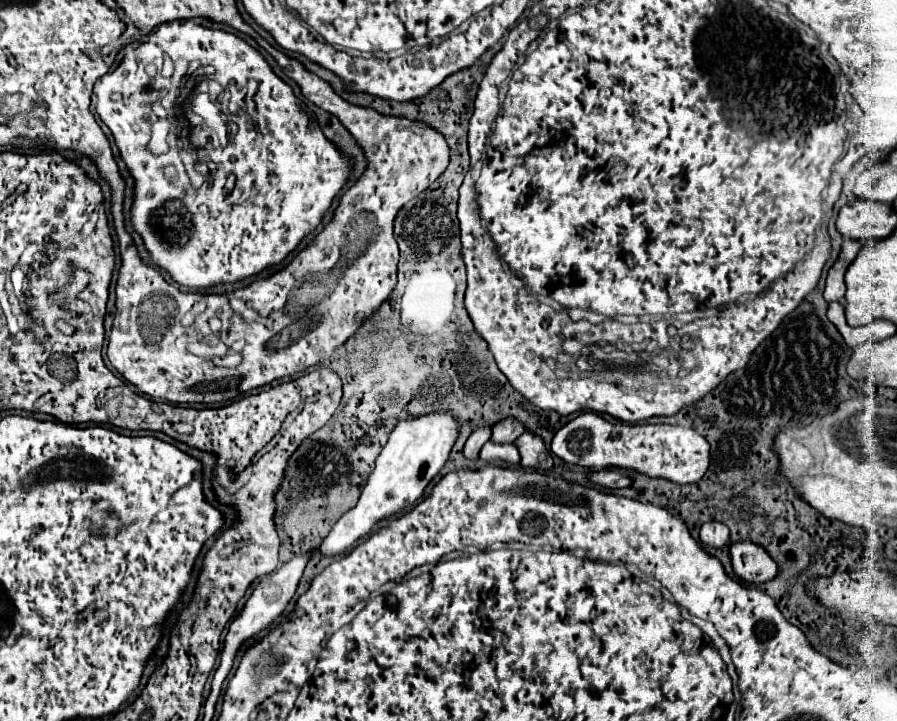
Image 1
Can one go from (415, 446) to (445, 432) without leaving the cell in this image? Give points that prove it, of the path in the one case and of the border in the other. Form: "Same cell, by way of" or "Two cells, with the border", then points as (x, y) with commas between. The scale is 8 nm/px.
Same cell, by way of (432, 440)

